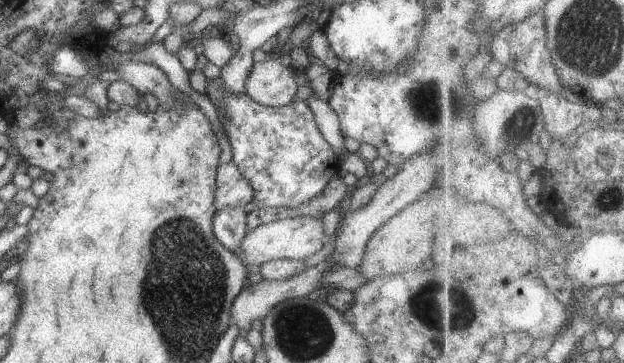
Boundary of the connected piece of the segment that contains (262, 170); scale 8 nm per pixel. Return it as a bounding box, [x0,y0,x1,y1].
[205,77,341,209]

